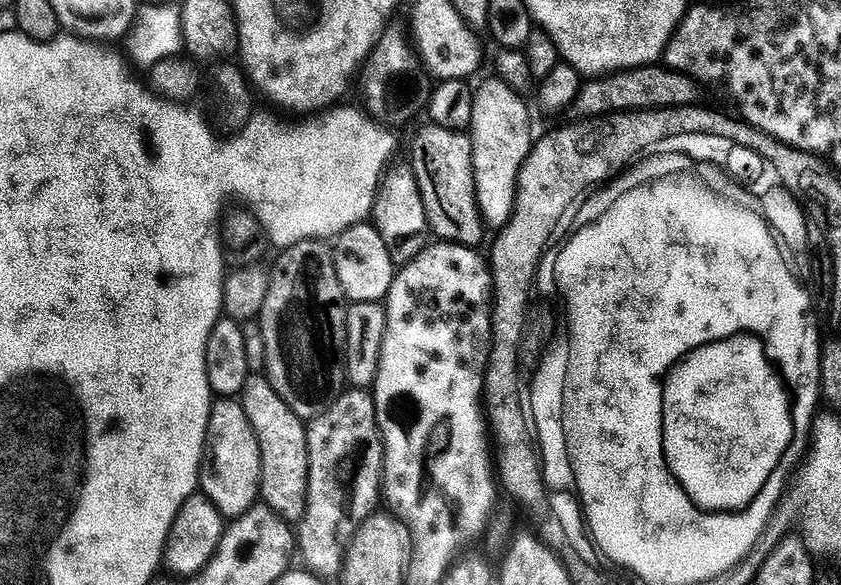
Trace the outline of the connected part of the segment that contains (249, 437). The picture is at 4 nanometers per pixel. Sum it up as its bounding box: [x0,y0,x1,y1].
[202,398,260,518]

